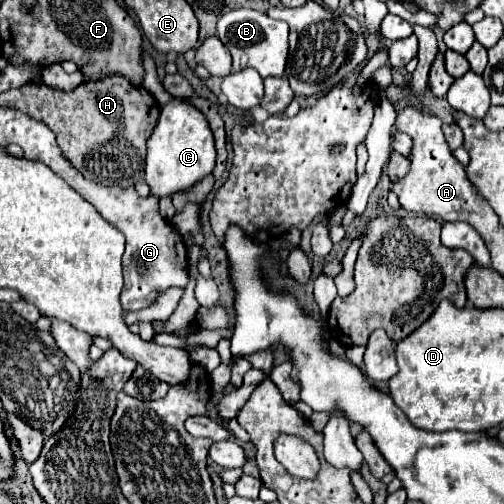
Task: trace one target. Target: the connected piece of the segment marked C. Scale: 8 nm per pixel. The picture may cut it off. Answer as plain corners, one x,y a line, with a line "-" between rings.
173,99
161,107
161,115
153,135
147,141
145,157
145,181
151,193
157,197
171,197
175,193
187,191
193,183
205,179
215,169
215,143
209,123
201,111
191,107
187,101

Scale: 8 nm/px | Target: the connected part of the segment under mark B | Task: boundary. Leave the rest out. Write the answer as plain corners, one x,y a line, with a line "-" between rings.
233,9
225,13
217,23
217,37
233,57
233,71
253,67
263,79
283,75
289,55
287,35
289,29
285,21
275,21
267,13
255,9

